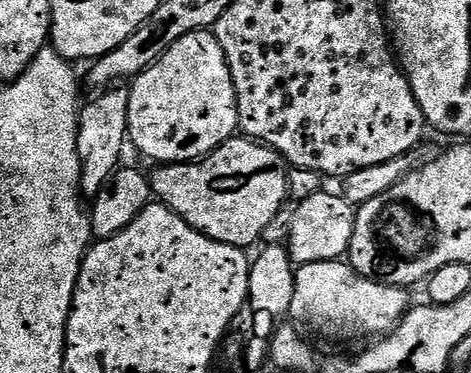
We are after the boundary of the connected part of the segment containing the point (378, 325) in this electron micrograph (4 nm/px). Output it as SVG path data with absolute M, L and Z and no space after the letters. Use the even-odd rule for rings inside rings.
M342 260L308 262L297 265L289 315L294 316L295 325L303 329L311 328L334 340L341 336L383 338L390 335L406 315L412 304L410 295L407 289L394 288L391 284L382 284L379 280L370 280L360 275Z

